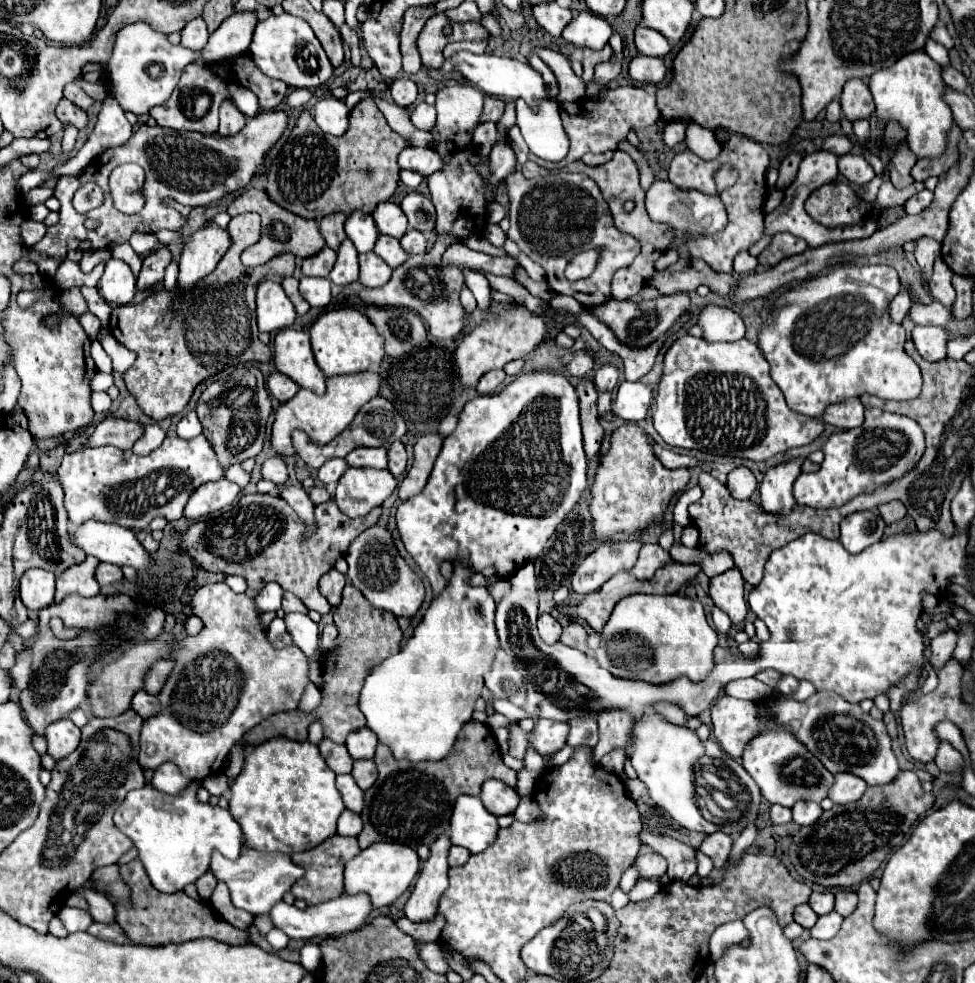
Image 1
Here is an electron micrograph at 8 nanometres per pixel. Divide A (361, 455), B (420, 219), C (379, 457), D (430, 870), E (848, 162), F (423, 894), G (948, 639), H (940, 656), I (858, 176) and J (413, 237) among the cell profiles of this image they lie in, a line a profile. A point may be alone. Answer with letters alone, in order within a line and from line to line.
A C
B
D F
E I
G H
J

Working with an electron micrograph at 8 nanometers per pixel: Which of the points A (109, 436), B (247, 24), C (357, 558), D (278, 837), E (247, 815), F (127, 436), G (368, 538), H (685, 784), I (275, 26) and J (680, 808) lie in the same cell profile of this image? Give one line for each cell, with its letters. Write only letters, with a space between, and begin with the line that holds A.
A F
B
C G
D E
H J
I

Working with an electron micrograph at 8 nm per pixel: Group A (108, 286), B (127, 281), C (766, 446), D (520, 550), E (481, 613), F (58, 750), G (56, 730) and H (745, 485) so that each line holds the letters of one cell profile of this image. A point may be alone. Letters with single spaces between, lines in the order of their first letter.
A B
C
D
E
F G
H

